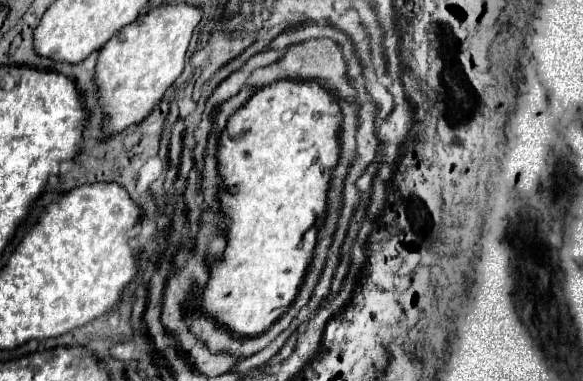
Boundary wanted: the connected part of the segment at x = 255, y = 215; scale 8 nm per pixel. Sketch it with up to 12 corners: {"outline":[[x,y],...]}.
{"outline":[[314,81],[218,147],[226,255],[198,307],[252,337],[298,297],[340,161]]}

